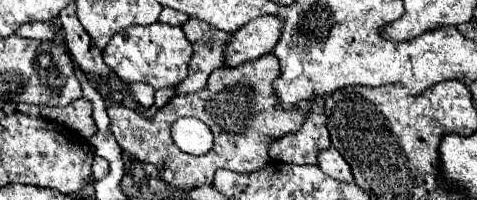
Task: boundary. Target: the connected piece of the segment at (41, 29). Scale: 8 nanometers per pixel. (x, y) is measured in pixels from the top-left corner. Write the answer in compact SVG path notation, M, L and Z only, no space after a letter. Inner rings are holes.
M44 21L44 23L26 23L20 25L16 35L26 37L26 39L52 39L54 31L58 29L58 25L54 21Z

